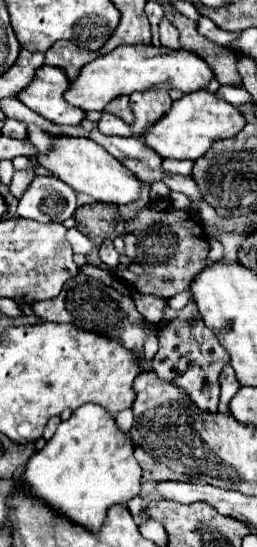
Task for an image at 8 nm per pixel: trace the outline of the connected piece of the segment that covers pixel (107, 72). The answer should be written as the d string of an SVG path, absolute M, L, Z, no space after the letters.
M152 44L148 46L118 46L116 50L98 56L96 60L88 62L76 80L72 80L70 88L66 90L64 98L68 104L80 108L80 110L96 110L102 112L106 104L122 94L132 92L144 92L150 86L156 86L160 82L172 80L172 86L182 92L194 92L208 84L212 78L212 70L204 60L200 60L196 54L190 54L186 50L172 50L172 48L156 48Z

